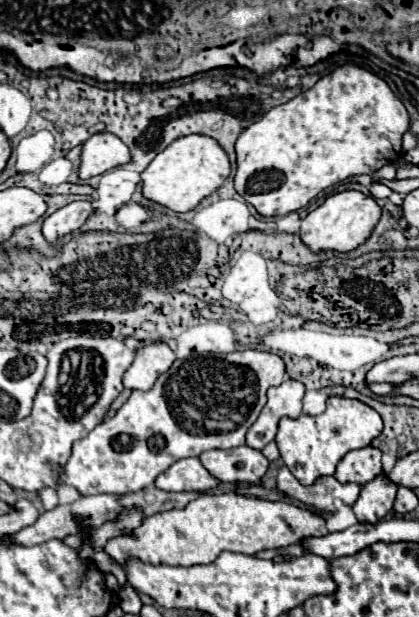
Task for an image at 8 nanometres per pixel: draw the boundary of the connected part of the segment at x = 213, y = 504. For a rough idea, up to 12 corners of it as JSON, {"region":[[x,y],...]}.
{"region":[[208,492],[108,540],[118,564],[196,566],[328,534],[286,500]]}

